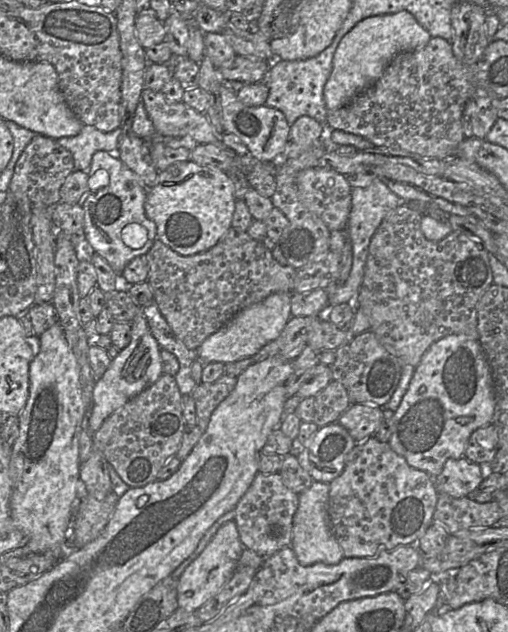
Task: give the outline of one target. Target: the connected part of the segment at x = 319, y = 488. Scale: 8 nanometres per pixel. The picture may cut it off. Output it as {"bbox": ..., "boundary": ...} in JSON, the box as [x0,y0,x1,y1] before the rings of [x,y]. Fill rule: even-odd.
{"bbox":[289,481,344,566],"boundary":[[[314,481],[308,489],[298,494],[299,504],[293,517],[292,541],[289,547],[303,566],[311,566],[315,563],[335,565],[344,558],[342,549],[333,534],[328,514],[329,491],[328,483]]]}

